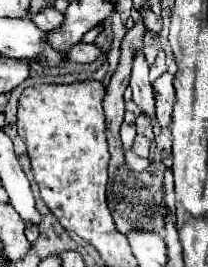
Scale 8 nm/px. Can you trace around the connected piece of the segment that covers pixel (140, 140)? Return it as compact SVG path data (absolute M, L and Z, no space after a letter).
M139 134L139 136L135 138L133 152L135 152L135 154L139 154L139 156L143 156L143 158L147 158L147 156L149 156L149 146L151 146L149 138L145 138L143 134Z

